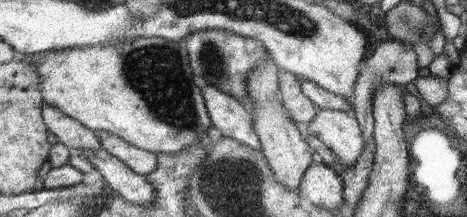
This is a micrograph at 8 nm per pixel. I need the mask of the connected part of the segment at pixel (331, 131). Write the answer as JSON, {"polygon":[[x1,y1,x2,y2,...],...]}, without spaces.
{"polygon":[[318,108,313,119,301,128,323,142,343,171,351,169,362,156,366,143,352,111]]}

